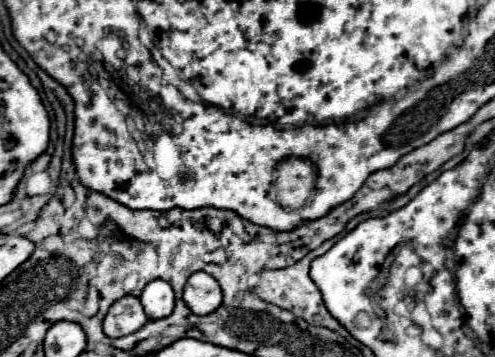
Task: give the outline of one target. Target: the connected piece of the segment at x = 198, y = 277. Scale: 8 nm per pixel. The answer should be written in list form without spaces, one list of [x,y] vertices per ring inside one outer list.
[[[194,272],[186,282],[184,302],[194,314],[206,316],[222,304],[220,284],[206,272]]]

